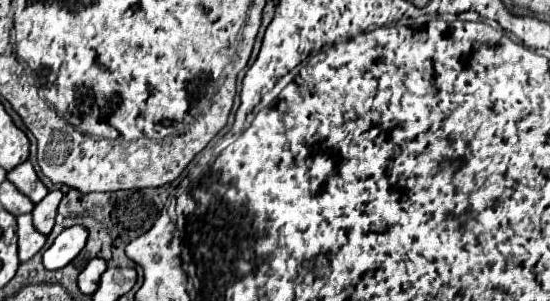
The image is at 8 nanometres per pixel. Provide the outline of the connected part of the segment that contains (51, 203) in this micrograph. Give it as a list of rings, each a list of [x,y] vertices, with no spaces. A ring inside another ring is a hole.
[[[56,189],[56,191],[50,191],[38,205],[34,205],[34,227],[44,233],[44,235],[50,235],[52,227],[54,227],[54,219],[56,219],[56,209],[58,209],[58,203],[62,199],[62,193]]]

